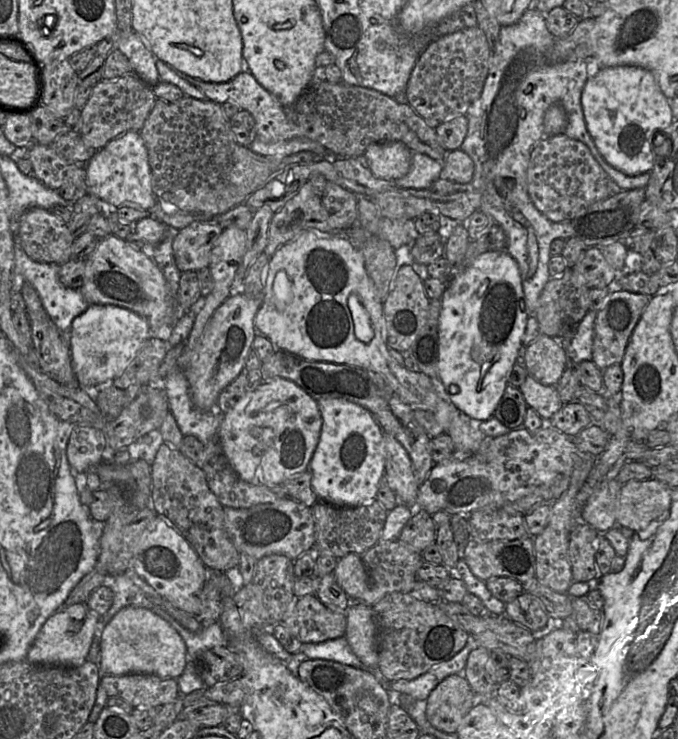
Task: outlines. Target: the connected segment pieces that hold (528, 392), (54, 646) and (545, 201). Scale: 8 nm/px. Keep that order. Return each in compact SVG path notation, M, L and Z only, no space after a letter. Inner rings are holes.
M527 376L520 385L528 407L534 409L542 420L550 420L564 405L555 386L539 383L532 376Z
M86 603L62 607L43 624L30 646L26 661L33 665L80 667L88 658L99 616Z
M565 134L544 136L533 148L526 171L528 195L545 217L554 222L571 220L591 204L619 192L586 144Z

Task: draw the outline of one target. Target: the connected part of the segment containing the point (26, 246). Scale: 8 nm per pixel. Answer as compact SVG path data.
M28 209L20 220L20 244L27 256L41 263L63 264L72 257L72 236L68 223L52 211Z

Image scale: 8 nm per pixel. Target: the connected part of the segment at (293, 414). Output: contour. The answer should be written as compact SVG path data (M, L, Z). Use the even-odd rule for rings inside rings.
M273 378L262 382L222 415L217 435L229 463L244 482L282 486L288 479L308 470L319 442L322 417L317 401L291 380ZM256 428L270 428L274 433L273 443L265 451L258 449L258 437L252 434Z

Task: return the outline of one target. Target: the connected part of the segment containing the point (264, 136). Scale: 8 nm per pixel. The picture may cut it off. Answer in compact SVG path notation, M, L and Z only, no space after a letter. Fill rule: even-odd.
M242 71L226 83L204 82L181 72L176 73L200 89L210 101L220 105L226 102L232 103L239 107L240 110L246 110L249 112L255 121L255 138L258 138L260 141L264 143L276 143L294 138L306 138L303 130L285 114L285 107L275 96L270 95L269 92L256 81L250 72Z

